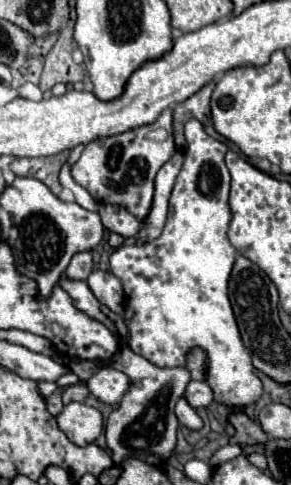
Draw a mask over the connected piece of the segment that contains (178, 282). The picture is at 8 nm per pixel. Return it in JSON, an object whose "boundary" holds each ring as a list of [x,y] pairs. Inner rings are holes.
{"boundary":[[[199,120],[185,124],[185,162],[177,176],[177,182],[169,200],[169,216],[163,234],[157,240],[141,246],[121,246],[111,254],[111,272],[123,282],[125,288],[125,320],[129,328],[129,348],[135,354],[145,356],[149,362],[161,368],[185,364],[185,356],[191,348],[203,348],[209,356],[209,386],[215,392],[215,400],[229,408],[247,406],[259,400],[263,394],[261,380],[255,376],[255,368],[249,352],[243,346],[239,326],[229,302],[229,274],[237,258],[237,250],[227,238],[231,208],[229,208],[229,184],[231,176],[225,166],[227,146],[211,138]]]}

